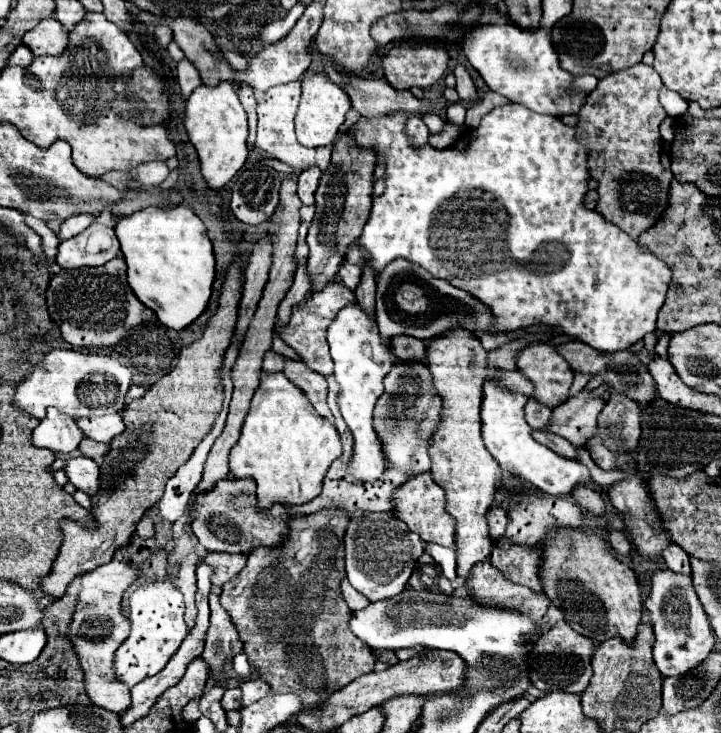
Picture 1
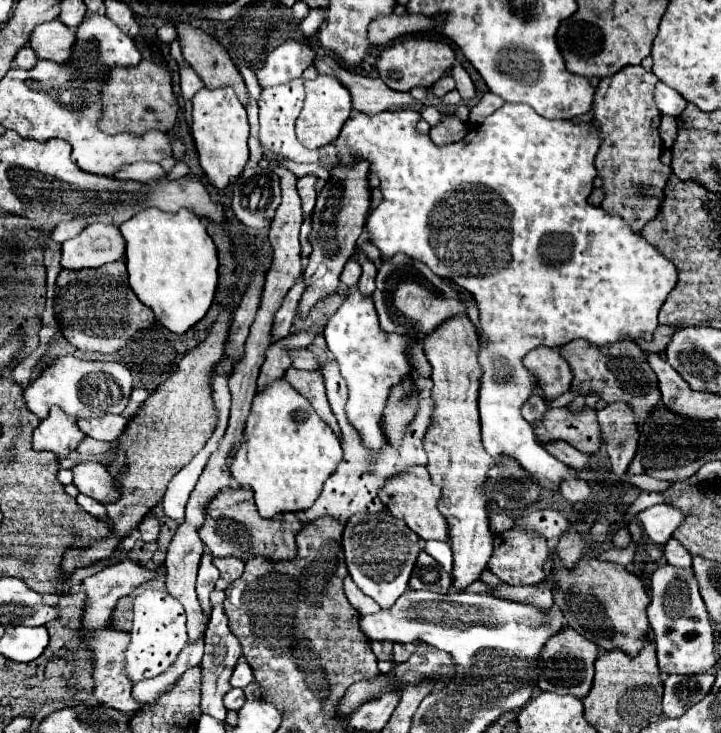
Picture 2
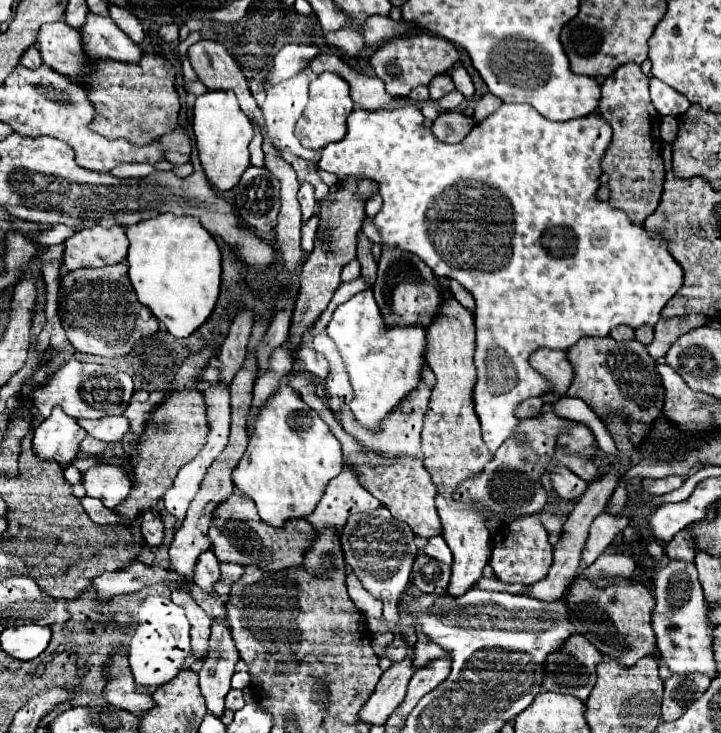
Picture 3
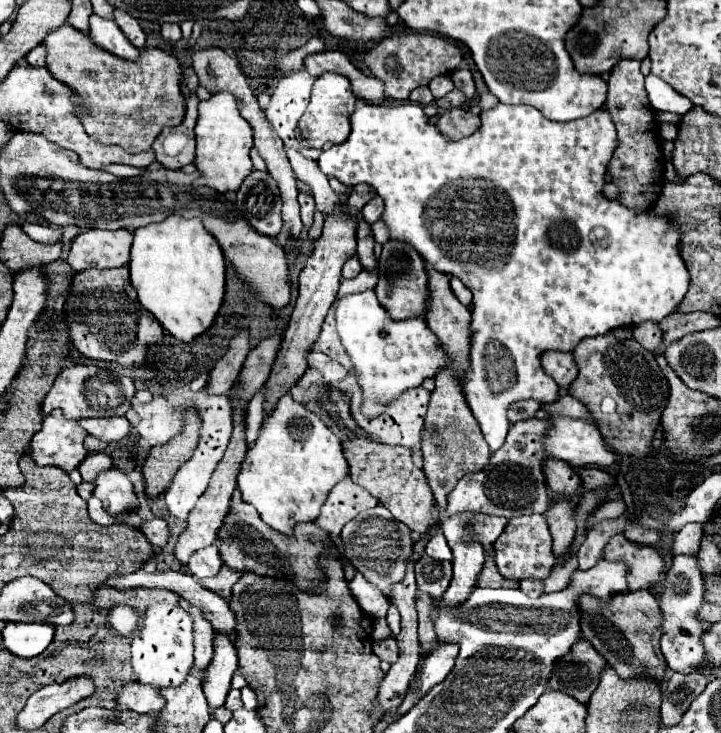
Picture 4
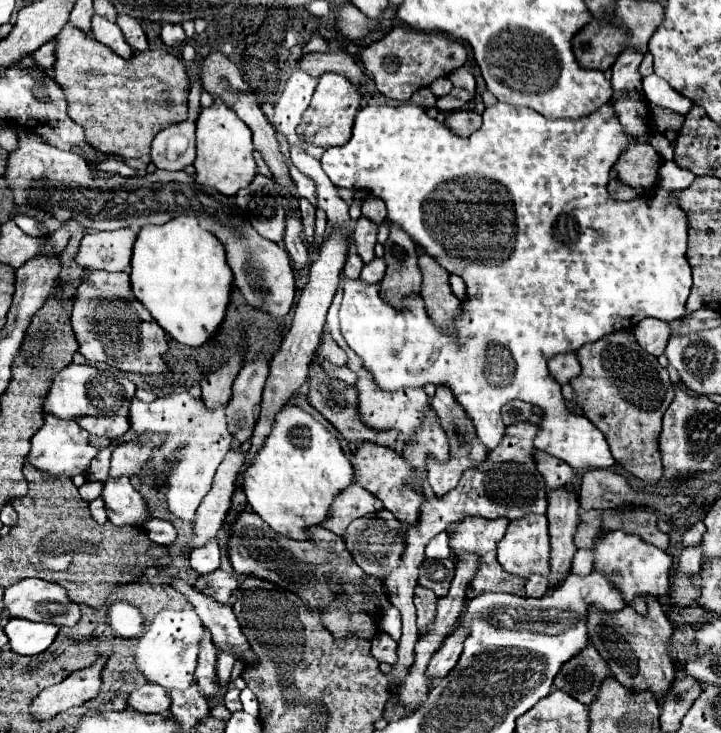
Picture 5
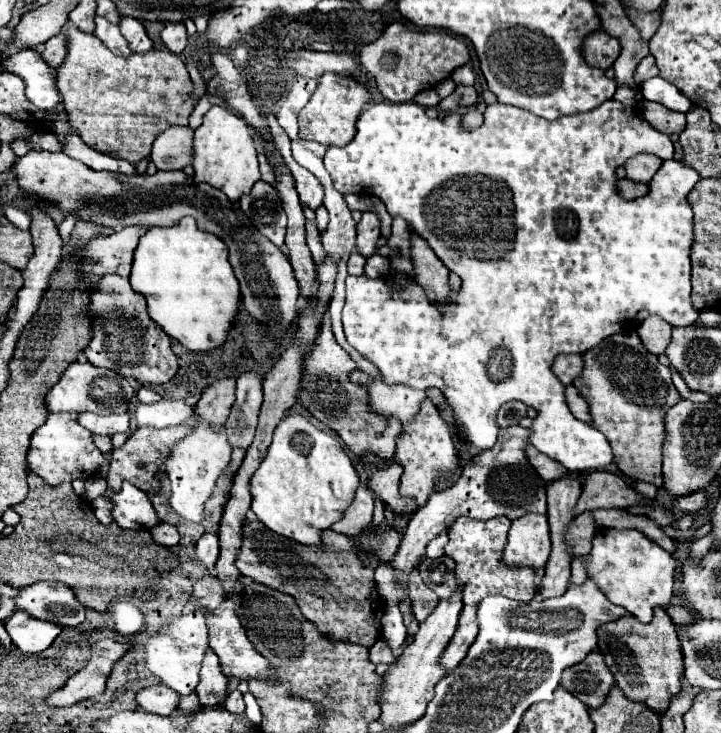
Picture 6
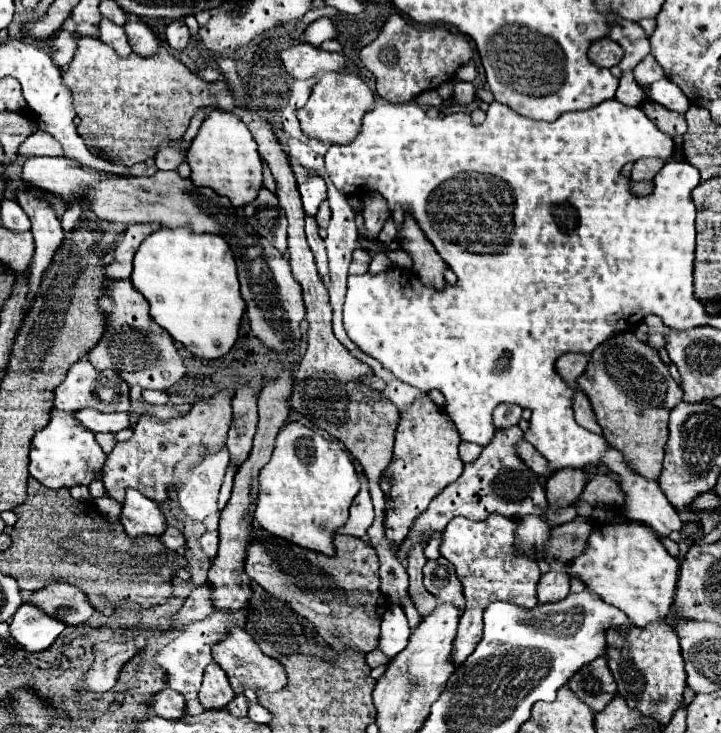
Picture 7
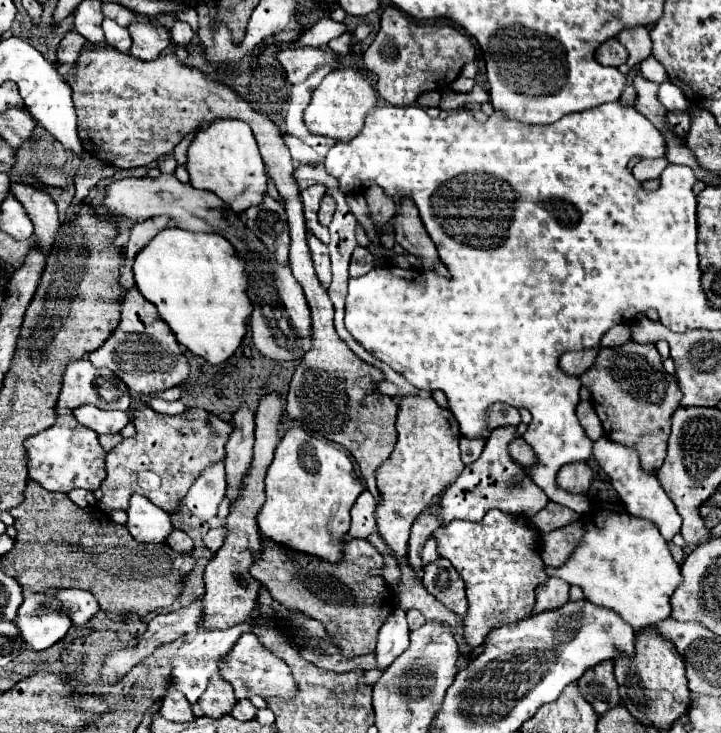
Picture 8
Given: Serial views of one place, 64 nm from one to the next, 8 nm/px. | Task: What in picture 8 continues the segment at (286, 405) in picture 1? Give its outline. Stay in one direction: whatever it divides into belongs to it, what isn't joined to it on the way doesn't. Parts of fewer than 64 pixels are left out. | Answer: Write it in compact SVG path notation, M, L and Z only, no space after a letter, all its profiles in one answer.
M294 426L280 440L274 460L266 474L266 502L258 514L260 532L264 538L270 538L272 542L282 542L282 546L290 546L292 550L338 564L342 562L342 546L350 528L350 508L354 506L362 490L364 486L358 480L354 464L344 448L320 436L304 432L300 426Z

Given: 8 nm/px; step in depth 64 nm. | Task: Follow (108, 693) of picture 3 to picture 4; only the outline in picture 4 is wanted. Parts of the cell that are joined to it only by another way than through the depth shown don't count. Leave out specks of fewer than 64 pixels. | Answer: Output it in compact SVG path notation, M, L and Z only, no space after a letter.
M128 684L118 694L118 708L134 710L140 714L158 714L166 700L158 694L158 688L146 684Z

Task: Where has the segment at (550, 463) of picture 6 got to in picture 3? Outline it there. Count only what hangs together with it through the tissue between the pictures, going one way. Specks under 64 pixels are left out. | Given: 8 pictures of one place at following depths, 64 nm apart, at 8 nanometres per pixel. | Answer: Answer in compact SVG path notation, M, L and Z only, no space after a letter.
M560 464L550 468L550 478L552 478L552 488L564 500L578 500L588 486L572 470L568 470L566 466L560 466Z

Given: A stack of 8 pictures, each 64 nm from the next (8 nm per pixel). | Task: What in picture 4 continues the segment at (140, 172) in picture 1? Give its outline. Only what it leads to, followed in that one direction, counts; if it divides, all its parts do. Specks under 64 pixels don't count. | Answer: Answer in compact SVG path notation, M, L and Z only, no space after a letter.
M112 164L112 166L104 166L106 172L116 174L118 178L130 178L130 176L138 176L142 170L134 168L134 166L124 166L124 164Z

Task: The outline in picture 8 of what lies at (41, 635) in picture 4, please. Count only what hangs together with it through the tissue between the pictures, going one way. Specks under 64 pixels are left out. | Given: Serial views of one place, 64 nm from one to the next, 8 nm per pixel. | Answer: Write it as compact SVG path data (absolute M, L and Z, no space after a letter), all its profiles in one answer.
M30 594L24 598L24 604L18 610L18 618L16 618L16 626L22 630L22 638L24 642L34 648L34 650L46 650L52 644L56 644L58 640L62 640L66 636L66 632L72 626L72 620L60 610L60 602L50 596L50 594Z

